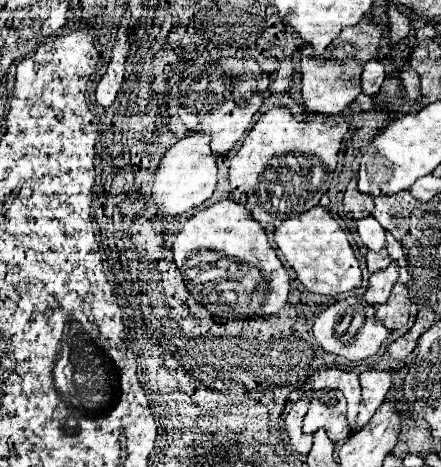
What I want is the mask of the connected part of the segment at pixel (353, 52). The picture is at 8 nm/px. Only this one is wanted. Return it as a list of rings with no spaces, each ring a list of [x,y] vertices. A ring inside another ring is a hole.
[[[362,20],[356,26],[344,28],[320,56],[304,56],[302,68],[302,104],[306,112],[340,114],[360,94],[360,74],[366,60],[376,58],[382,30],[372,20]]]

